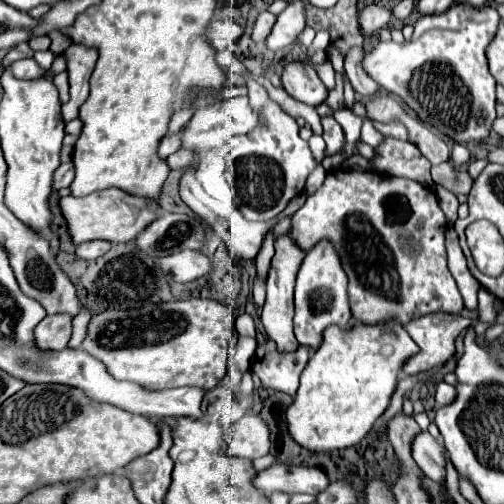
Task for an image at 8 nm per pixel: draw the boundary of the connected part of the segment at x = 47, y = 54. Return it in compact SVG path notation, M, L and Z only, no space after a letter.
M51 50L38 51L35 52L33 58L38 63L38 65L44 70L49 70L52 66L52 63L56 57L56 54Z

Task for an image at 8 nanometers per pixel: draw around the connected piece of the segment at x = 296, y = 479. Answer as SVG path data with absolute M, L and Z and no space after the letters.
M273 464L271 468L263 470L255 478L255 486L263 490L265 494L271 494L275 490L295 494L321 494L329 486L329 478L321 468L309 468L309 466L293 466L293 464Z

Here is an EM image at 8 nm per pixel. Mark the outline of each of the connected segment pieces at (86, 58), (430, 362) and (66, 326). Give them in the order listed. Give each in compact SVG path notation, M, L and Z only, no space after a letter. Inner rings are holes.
M71 44L63 52L67 60L67 72L69 72L69 84L71 84L71 100L63 104L63 120L69 122L77 118L79 106L85 102L89 94L89 76L93 72L97 52L93 48L85 48L79 44Z
M439 312L427 314L423 318L417 318L415 322L405 324L405 330L417 342L421 352L411 358L407 366L403 366L403 372L415 376L419 372L445 366L455 356L455 342L459 334L472 322L470 318L459 314Z
M69 314L45 316L35 328L35 344L41 350L63 350L71 340L73 318Z

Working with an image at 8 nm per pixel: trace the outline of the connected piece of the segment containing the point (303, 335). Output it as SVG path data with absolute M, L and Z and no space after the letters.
M329 240L317 242L305 256L295 284L295 316L293 316L293 328L295 338L299 344L307 344L313 350L321 344L321 334L327 326L347 326L351 320L351 306L349 306L349 294L347 294L347 274L341 266L341 258L335 250L335 246Z

